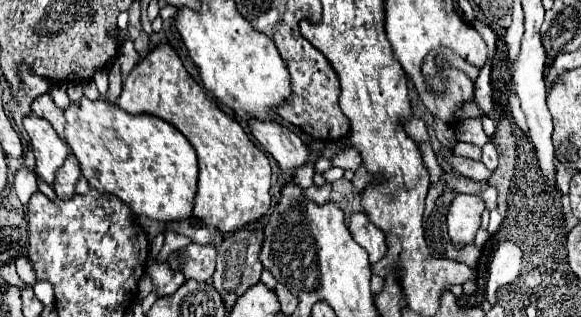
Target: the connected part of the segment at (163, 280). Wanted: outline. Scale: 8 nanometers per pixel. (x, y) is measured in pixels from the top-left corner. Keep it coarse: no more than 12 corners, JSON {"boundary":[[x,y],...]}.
{"boundary":[[167,263],[149,265],[157,297],[173,295],[185,283]]}

